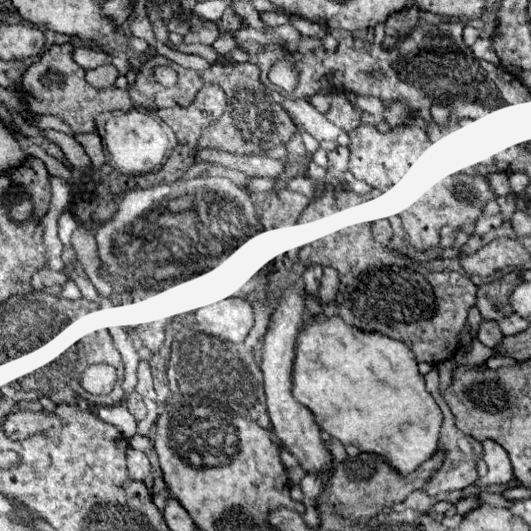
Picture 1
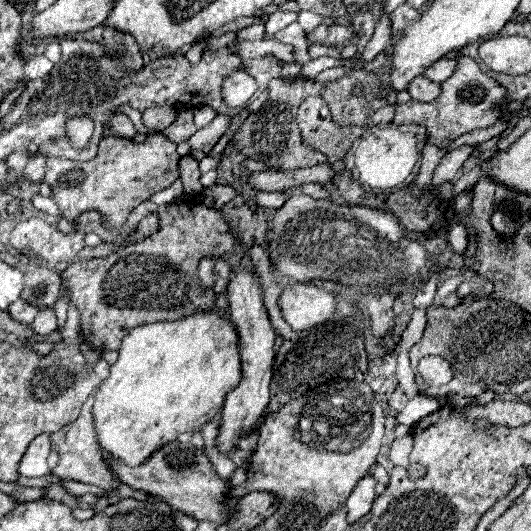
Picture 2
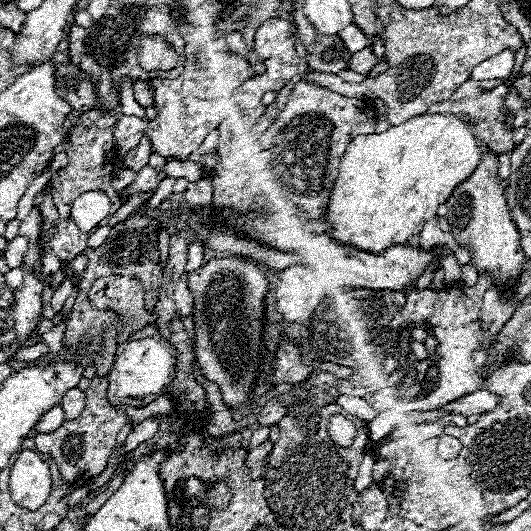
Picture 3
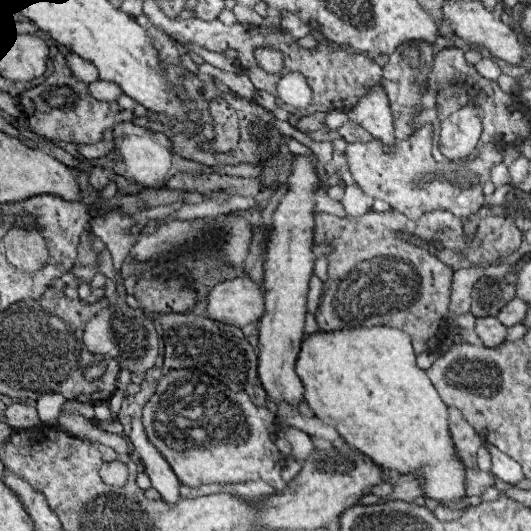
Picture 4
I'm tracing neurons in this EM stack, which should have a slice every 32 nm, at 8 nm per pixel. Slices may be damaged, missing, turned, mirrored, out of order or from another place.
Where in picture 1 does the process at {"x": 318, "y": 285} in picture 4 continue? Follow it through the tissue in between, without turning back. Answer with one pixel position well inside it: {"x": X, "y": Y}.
{"x": 310, "y": 277}

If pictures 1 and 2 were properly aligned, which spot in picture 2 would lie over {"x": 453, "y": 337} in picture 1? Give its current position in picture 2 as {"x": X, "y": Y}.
{"x": 84, "y": 323}

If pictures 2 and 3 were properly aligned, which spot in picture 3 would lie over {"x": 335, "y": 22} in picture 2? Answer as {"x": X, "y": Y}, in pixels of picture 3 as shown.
{"x": 15, "y": 310}

